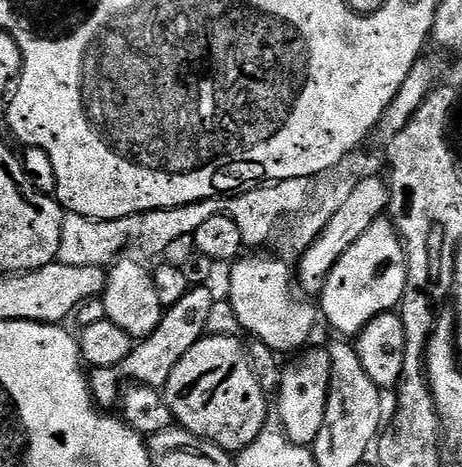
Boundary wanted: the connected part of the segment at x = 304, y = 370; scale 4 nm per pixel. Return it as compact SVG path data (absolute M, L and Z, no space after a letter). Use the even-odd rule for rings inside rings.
M309 347L301 351L280 373L280 391L278 411L280 424L288 443L303 448L311 446L318 438L318 430L322 430L326 418L326 398L330 386L330 354L327 347ZM297 359L297 360L296 360Z

